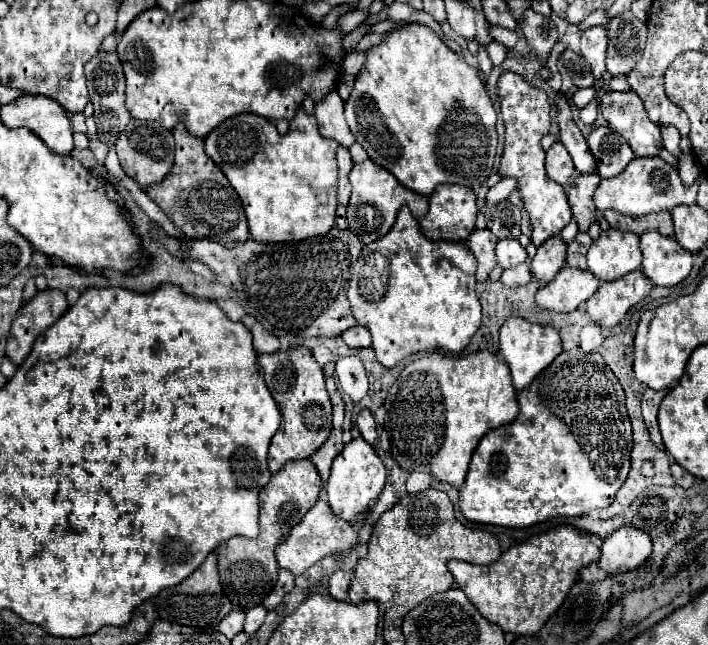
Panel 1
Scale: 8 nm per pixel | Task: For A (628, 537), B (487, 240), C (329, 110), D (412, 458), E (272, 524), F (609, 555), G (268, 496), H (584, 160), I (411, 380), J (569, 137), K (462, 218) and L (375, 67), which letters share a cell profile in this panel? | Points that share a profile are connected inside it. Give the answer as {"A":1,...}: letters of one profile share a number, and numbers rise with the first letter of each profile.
{"A":1,"B":2,"C":3,"D":4,"E":5,"F":1,"G":5,"H":6,"I":4,"J":6,"K":7,"L":8}

